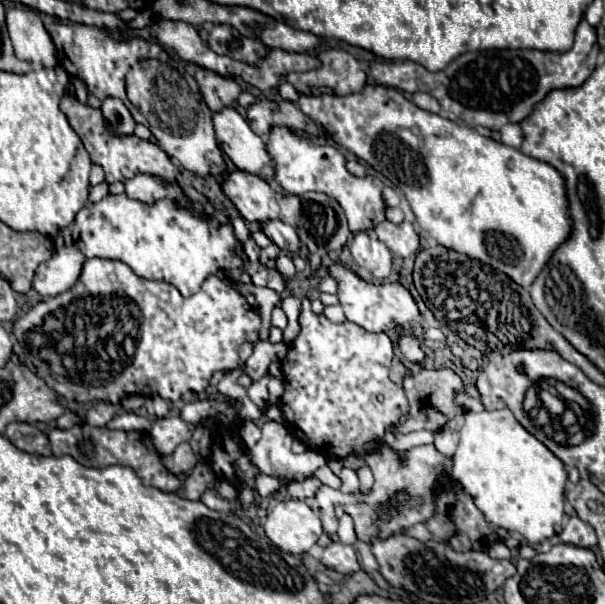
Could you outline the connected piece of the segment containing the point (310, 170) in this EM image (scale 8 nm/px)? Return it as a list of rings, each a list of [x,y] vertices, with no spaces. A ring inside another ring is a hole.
[[[273,128],[267,142],[267,150],[277,162],[275,180],[283,186],[283,190],[295,196],[305,192],[323,192],[329,198],[337,200],[347,216],[349,230],[353,234],[363,230],[367,232],[385,220],[385,202],[381,198],[383,182],[375,176],[355,178],[353,174],[349,174],[345,168],[345,156],[335,146],[331,144],[319,146],[305,136],[289,132],[287,128]]]

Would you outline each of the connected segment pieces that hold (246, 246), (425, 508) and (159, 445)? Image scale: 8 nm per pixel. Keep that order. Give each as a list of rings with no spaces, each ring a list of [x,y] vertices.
[[[251,237],[243,244],[243,250],[251,262],[257,263],[262,267],[259,261],[261,248]]]
[[[433,444],[417,446],[407,452],[395,452],[389,446],[381,446],[373,452],[367,452],[363,460],[375,474],[375,484],[369,492],[345,494],[331,486],[321,486],[316,500],[320,508],[320,520],[323,530],[329,536],[337,534],[337,524],[341,514],[349,514],[355,520],[355,532],[361,542],[371,542],[373,538],[391,538],[397,534],[405,534],[411,526],[419,522],[427,522],[435,516],[435,484],[439,480],[441,468],[449,466],[451,460],[441,456]]]
[[[179,416],[159,418],[159,420],[155,420],[149,434],[151,434],[151,440],[155,442],[155,448],[159,450],[159,454],[171,456],[173,448],[177,444],[191,440],[193,426],[189,422],[185,422],[185,420],[181,420]]]

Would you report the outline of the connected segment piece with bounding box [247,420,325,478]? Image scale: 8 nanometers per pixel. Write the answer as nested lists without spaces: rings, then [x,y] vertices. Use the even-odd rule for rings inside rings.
[[[271,420],[263,424],[261,440],[249,448],[247,454],[261,474],[275,478],[307,478],[307,474],[313,474],[317,466],[325,464],[325,458],[315,450],[293,454],[291,432],[287,426]]]

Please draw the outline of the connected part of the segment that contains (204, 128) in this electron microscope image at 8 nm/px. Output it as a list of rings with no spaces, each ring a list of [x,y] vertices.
[[[199,110],[191,136],[171,136],[163,130],[153,129],[153,135],[157,135],[157,144],[167,152],[167,156],[177,158],[183,168],[199,176],[217,176],[225,170],[225,162],[217,146],[212,115],[209,114],[209,110]]]

